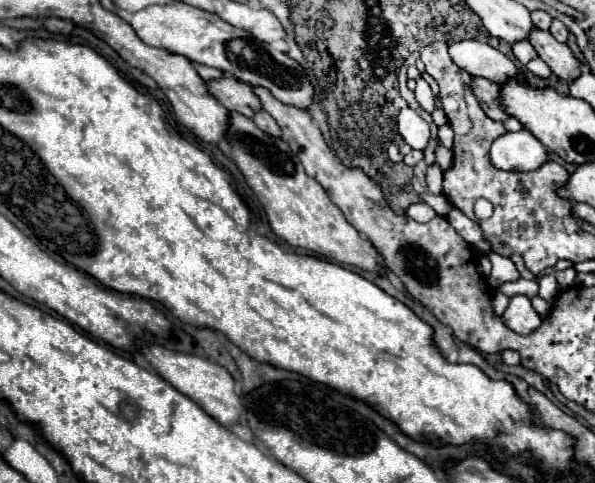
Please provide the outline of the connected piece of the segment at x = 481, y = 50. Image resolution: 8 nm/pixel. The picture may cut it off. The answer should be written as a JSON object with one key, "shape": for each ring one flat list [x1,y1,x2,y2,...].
{"shape":[[476,39,448,41,448,55,470,75,480,75,496,83,502,83,506,77,522,79,520,69,506,55]]}

